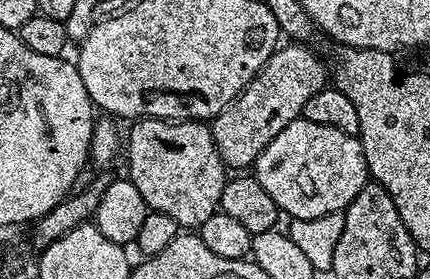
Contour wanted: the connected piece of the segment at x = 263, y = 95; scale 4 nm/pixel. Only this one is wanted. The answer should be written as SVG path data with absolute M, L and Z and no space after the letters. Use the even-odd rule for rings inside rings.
M306 44L279 45L274 55L266 62L266 66L260 68L258 75L214 117L212 120L214 143L219 156L227 167L253 167L260 152L264 152L264 148L268 148L268 144L272 144L272 140L276 136L280 136L280 132L284 132L284 128L288 128L288 124L292 124L296 119L302 117L302 109L304 104L308 104L308 96L316 96L316 92L327 89L327 63L325 66L310 49L311 47Z

